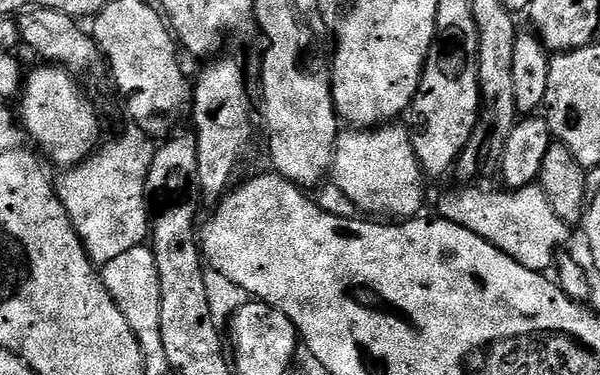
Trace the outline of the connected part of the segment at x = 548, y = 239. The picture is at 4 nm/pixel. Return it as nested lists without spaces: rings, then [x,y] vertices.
[[[474,184],[460,186],[458,190],[444,193],[438,200],[439,217],[458,223],[494,244],[512,259],[531,271],[546,272],[553,267],[548,254],[556,252],[572,234],[572,228],[565,224],[550,205],[550,200],[538,184],[511,190],[484,190]]]

